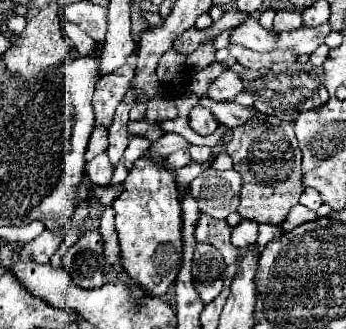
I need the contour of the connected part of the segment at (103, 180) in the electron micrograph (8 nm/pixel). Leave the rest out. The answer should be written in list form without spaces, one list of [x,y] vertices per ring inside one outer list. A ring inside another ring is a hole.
[[[99,154],[91,162],[85,162],[85,174],[91,182],[95,182],[99,186],[107,186],[113,176],[113,168],[109,164],[107,154]]]

